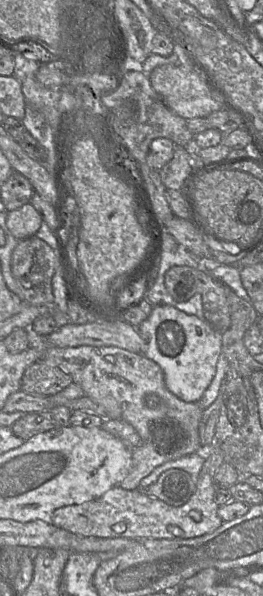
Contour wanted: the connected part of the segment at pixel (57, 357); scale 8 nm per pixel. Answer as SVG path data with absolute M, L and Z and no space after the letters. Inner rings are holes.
M77 346L77 347L66 347L66 348L49 347L46 349L42 358L38 361L44 361L46 364L57 367L61 369L62 371L64 371L65 373L69 374L72 377L73 382L80 385L80 387L84 391L84 394L87 397L89 397L96 403L106 408L107 418L104 420L125 421L129 423L140 436L140 445L132 450L132 468L130 472L128 473L128 475L118 484L118 486L120 486L122 489L136 490L139 488L140 481L146 476L148 476L156 467L164 464L165 462L179 459L183 456L187 456L196 452L202 452L202 447L201 447L200 438L199 438L199 423L200 423L203 409L201 408L199 403L185 402L179 399L177 396L175 396L172 392L170 392L165 385L164 374L161 367L158 364L156 364L154 361L148 359L143 354L137 354L137 353L130 352L128 350L115 347L115 346L104 346L104 347ZM149 394L155 394L159 397L160 403L158 404L156 408L152 409L146 406L145 397Z

